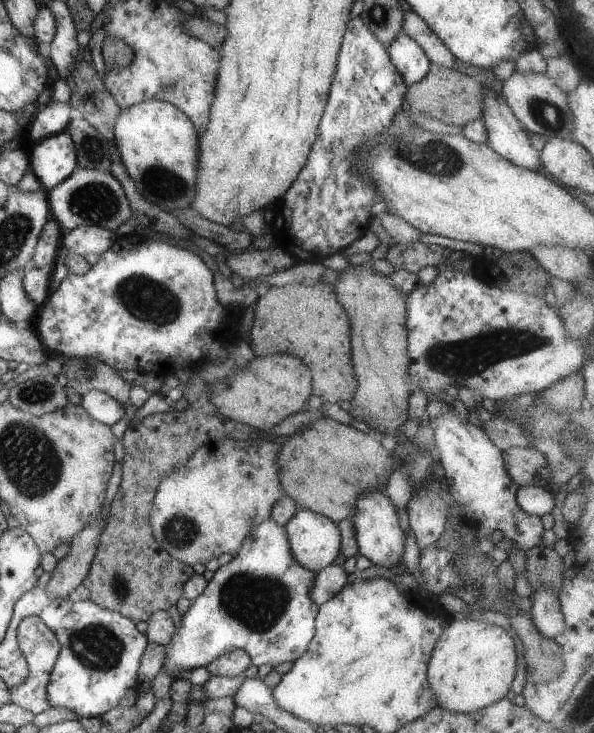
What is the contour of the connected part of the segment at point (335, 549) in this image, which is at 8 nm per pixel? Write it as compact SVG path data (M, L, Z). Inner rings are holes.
M300 508L285 524L285 528L292 556L300 566L317 573L336 560L341 549L341 534L337 523L332 522L328 517Z

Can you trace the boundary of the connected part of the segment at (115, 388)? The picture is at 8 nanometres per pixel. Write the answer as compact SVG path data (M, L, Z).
M70 357L61 366L66 376L66 386L84 396L90 390L104 392L122 404L128 404L131 386L118 370L100 358Z

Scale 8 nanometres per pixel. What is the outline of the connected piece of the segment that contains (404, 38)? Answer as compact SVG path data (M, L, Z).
M401 35L395 42L385 45L392 65L408 85L420 83L431 66L425 51L407 35Z

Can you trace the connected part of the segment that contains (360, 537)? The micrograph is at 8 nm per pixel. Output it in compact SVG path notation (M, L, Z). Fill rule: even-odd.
M372 490L358 496L356 512L352 519L360 555L368 558L372 564L385 568L394 568L394 565L403 563L404 532L398 522L395 504L386 496L385 491Z

